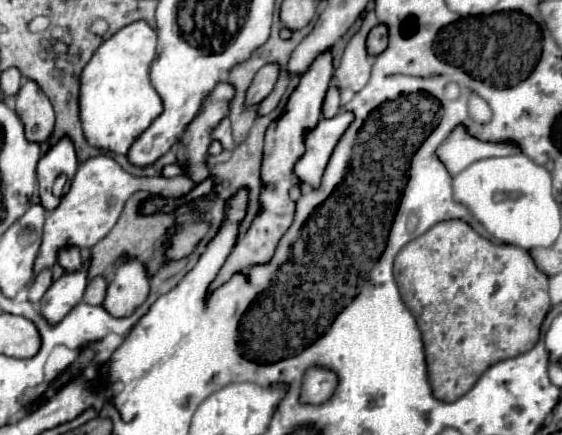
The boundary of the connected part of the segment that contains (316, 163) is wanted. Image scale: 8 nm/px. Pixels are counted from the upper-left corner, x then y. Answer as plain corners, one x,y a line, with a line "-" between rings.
341,112
333,118
321,118
313,130
305,132
305,154
295,164
295,174
299,180
309,182
313,188
319,186
327,160
351,122
353,114

